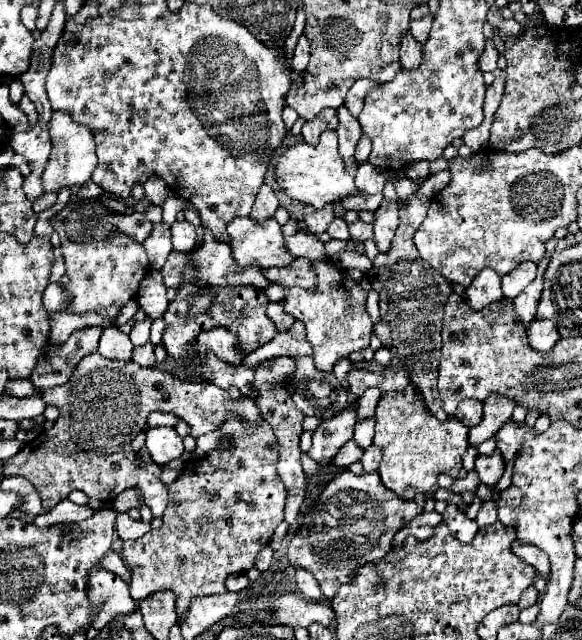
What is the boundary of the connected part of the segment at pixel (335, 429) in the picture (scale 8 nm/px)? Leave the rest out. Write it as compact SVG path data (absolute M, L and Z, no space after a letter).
M350 404L346 410L330 420L322 420L318 430L314 432L314 444L308 454L314 456L316 462L332 460L344 446L344 442L352 438L356 420L356 404Z

